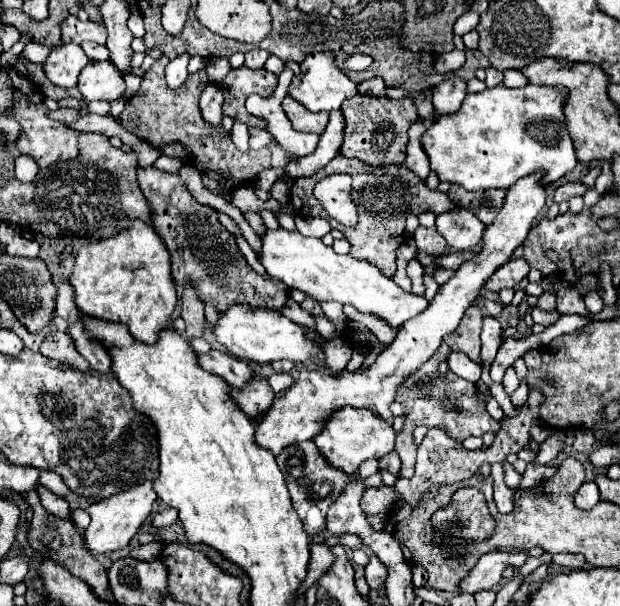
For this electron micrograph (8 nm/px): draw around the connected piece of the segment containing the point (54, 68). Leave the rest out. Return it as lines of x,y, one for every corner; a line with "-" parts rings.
60,44
60,46
52,48
50,56
46,58
46,62
42,66
44,66
46,78
54,86
72,90
72,88
76,88
78,74
86,64
88,64
88,58
86,58
82,46

